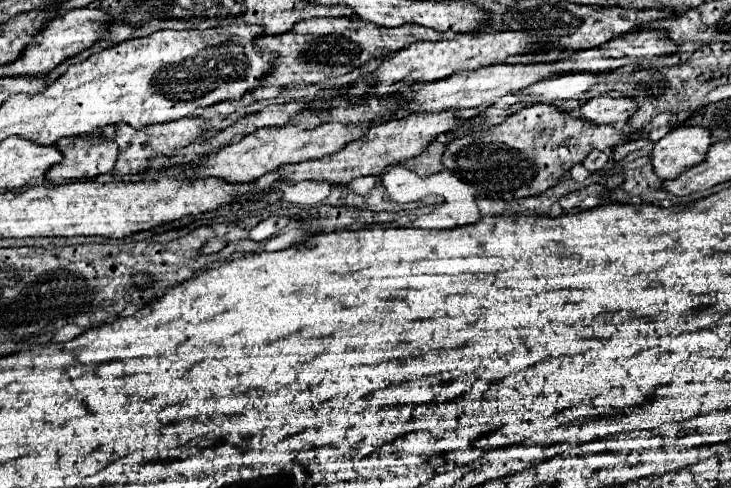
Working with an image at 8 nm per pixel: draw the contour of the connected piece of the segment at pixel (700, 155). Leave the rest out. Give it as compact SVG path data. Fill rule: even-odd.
M676 126L654 144L652 166L662 180L678 178L682 172L700 164L712 144L710 130L702 126Z

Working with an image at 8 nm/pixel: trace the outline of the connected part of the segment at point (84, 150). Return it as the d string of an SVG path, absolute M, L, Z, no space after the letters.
M76 136L76 138L62 138L58 144L64 160L48 170L48 180L54 184L64 182L78 182L78 180L92 180L98 174L112 172L118 160L118 144L112 138L94 138L94 136Z

